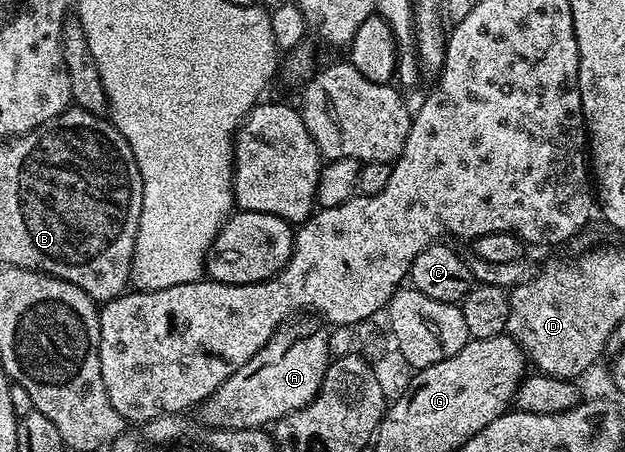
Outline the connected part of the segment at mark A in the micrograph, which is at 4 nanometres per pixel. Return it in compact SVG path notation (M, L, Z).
M330 339L315 340L315 344L299 344L275 366L259 370L253 378L247 380L247 368L243 376L235 372L203 404L205 410L204 425L209 428L238 430L239 428L265 428L279 421L283 416L303 408L312 400L323 384L323 376L331 361Z

